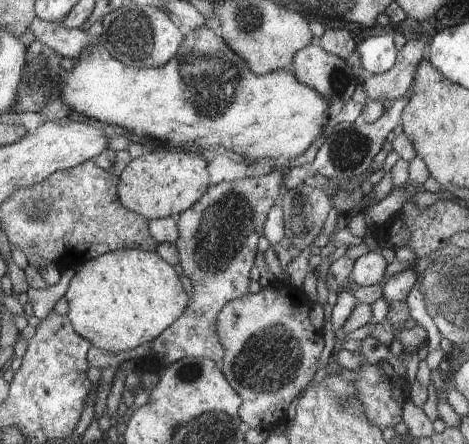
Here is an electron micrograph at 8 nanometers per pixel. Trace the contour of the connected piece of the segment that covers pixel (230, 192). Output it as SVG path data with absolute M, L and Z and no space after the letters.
M273 171L261 178L248 175L243 179L211 185L200 201L195 202L191 209L185 210L175 218L179 237L174 244L178 248L178 256L181 260L179 266L181 272L193 284L193 294L186 313L152 342L151 352L145 358L135 363L135 366L138 364L141 373L150 371L160 374L175 362L188 357L209 358L214 362L223 361L225 346L218 334L218 318L228 303L249 295L249 284L251 284L249 270L253 268L253 260L257 254L257 240L263 236L263 226L266 226L266 218L270 211L280 203L281 196L285 193L282 184L284 174L285 171Z

